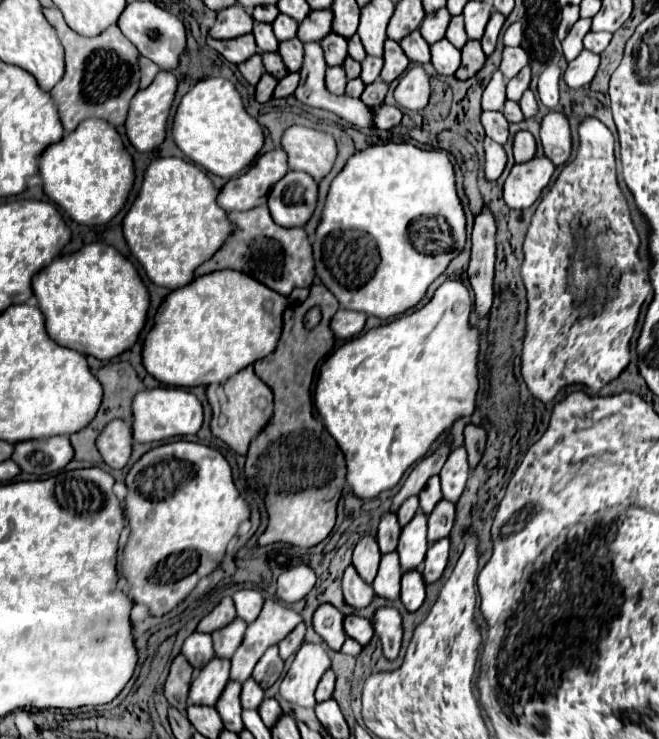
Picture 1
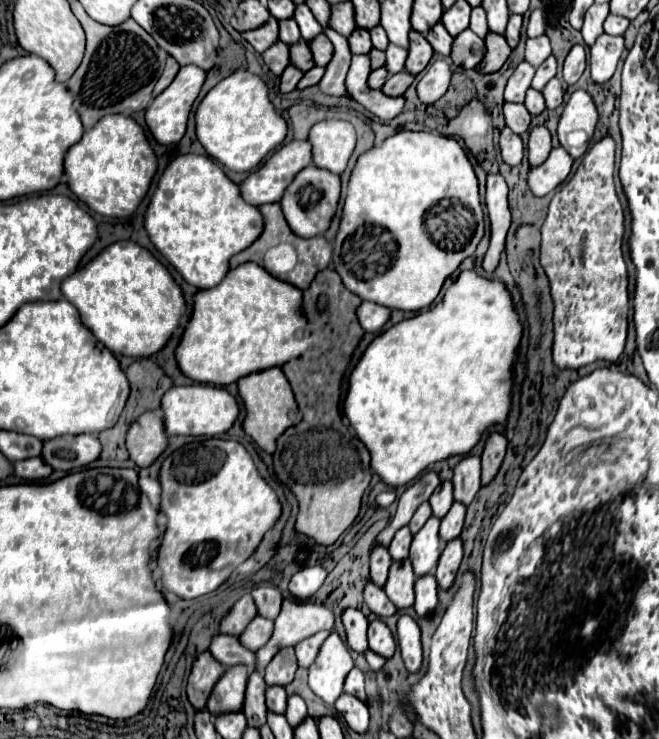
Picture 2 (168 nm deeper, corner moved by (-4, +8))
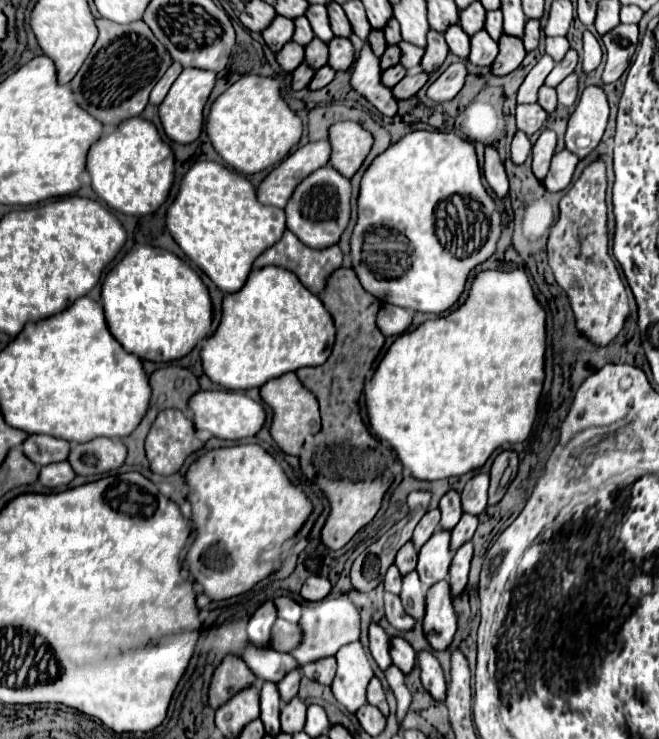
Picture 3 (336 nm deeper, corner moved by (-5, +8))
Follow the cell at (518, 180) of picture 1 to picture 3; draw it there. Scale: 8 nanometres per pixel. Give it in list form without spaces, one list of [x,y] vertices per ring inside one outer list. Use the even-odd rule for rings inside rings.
[[[568,150],[556,152],[552,158],[548,176],[542,182],[546,186],[546,190],[550,190],[550,192],[564,190],[572,182],[572,174],[574,174],[576,164],[578,164],[578,158],[572,152],[568,152]]]

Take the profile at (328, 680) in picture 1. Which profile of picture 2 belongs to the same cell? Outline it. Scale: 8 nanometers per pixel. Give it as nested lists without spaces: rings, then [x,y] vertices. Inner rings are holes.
[[[353,668],[345,680],[345,692],[347,694],[355,694],[361,700],[369,700],[367,692],[365,692],[365,674],[359,668]]]

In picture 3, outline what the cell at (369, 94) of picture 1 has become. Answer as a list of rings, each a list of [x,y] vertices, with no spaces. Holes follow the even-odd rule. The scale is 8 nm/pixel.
[[[418,72],[418,74],[408,74],[404,76],[394,88],[392,88],[392,94],[398,98],[398,100],[404,100],[404,98],[412,98],[428,80],[428,74],[426,72]]]

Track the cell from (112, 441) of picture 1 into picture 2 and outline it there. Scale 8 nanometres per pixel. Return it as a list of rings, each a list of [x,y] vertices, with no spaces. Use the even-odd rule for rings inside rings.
[[[145,412],[131,424],[127,434],[127,450],[137,466],[151,466],[167,446],[169,436],[159,412]]]

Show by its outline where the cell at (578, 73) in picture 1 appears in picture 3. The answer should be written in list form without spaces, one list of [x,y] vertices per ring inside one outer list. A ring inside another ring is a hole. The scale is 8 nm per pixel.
[[[620,24],[608,34],[602,36],[606,46],[606,66],[602,72],[602,82],[616,82],[624,70],[630,66],[632,56],[638,48],[638,26],[636,24]]]

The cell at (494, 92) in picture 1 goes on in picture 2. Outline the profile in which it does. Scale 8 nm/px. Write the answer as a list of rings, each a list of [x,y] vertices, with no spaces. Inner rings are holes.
[[[521,62],[515,68],[515,72],[509,78],[507,88],[505,88],[505,100],[507,102],[523,102],[525,100],[525,92],[531,86],[533,72],[535,72],[535,66],[531,66],[529,62]]]

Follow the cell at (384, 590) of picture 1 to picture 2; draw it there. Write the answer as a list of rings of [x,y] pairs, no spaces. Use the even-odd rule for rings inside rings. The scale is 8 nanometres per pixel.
[[[409,560],[403,562],[393,562],[391,570],[389,570],[389,580],[385,584],[385,592],[389,596],[389,600],[399,608],[411,608],[413,600],[415,600],[415,592],[413,592],[413,584],[415,584],[417,576],[413,574],[413,568],[409,564]]]

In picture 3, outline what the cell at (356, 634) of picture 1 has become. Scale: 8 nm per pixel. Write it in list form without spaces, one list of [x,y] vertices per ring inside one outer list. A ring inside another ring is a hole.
[[[390,638],[390,658],[394,666],[408,674],[416,662],[416,652],[404,638]]]

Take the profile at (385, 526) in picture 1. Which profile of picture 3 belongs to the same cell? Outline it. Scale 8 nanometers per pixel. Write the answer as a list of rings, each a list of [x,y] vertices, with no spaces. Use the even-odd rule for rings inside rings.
[[[406,542],[396,554],[396,566],[398,566],[400,574],[404,576],[404,572],[412,572],[416,568],[416,560],[418,560],[418,552],[416,552],[414,544]]]

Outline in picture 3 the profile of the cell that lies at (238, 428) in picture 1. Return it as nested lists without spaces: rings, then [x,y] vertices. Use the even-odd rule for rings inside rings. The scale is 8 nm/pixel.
[[[288,372],[284,376],[268,380],[260,388],[260,398],[272,408],[272,424],[270,424],[272,440],[278,444],[278,448],[284,454],[298,456],[306,436],[316,434],[316,430],[320,426],[320,412],[318,412],[318,402],[314,398],[314,394],[302,388],[302,384],[294,372]]]

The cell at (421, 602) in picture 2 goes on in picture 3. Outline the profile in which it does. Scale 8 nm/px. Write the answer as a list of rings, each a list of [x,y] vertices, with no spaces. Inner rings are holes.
[[[440,580],[426,594],[424,634],[434,650],[444,650],[452,642],[454,630],[456,630],[456,614],[452,608],[448,580]]]

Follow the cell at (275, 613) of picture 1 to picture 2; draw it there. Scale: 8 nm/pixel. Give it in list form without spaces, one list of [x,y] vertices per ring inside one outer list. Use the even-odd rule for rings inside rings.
[[[287,598],[283,602],[281,614],[275,620],[275,632],[271,640],[255,652],[257,670],[261,672],[281,648],[291,648],[321,630],[335,632],[335,614],[329,608],[317,602]]]

